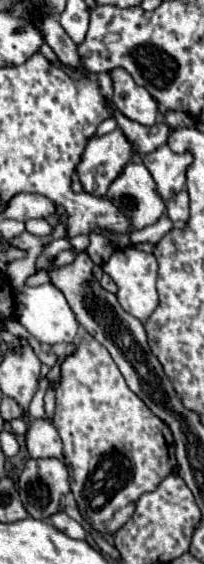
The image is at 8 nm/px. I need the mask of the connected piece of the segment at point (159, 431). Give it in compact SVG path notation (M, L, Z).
M84 334L78 348L68 360L64 360L64 372L60 388L56 390L56 414L54 426L64 442L64 460L70 468L70 488L78 502L80 514L88 520L96 532L114 534L134 514L136 500L160 484L164 476L176 470L174 438L170 428L126 386L124 376L116 368L108 350L92 336Z

